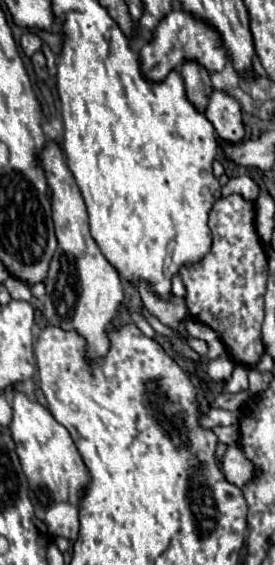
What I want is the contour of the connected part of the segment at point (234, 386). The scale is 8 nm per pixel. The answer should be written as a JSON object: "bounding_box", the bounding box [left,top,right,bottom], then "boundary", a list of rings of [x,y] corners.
{"bounding_box":[223,366,249,392],"boundary":[[[237,366],[237,374],[233,374],[233,378],[225,382],[223,390],[225,392],[239,392],[239,390],[245,390],[247,384],[249,384],[247,382],[247,372],[241,366]]]}

